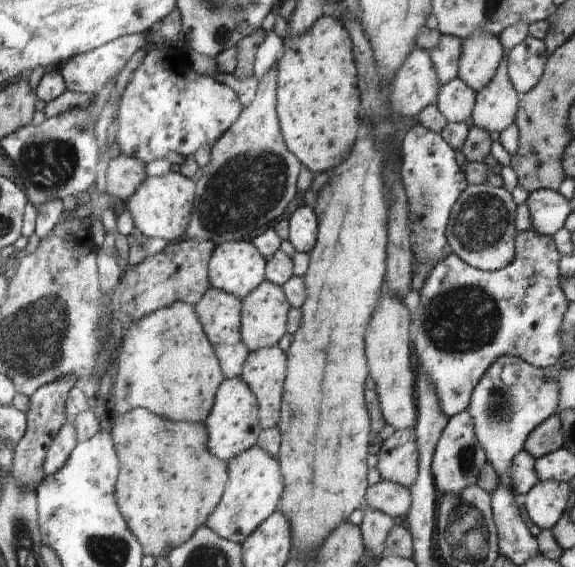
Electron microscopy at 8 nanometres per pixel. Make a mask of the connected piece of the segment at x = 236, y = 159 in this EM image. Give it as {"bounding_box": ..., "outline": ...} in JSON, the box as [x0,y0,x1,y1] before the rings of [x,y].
{"bounding_box":[188,64,300,246],"outline":[[[275,64],[268,69],[266,77],[258,81],[255,96],[244,106],[239,119],[212,145],[210,161],[196,182],[194,211],[188,224],[189,239],[212,241],[217,246],[226,239],[228,229],[228,242],[246,240],[250,233],[276,221],[296,197],[300,163],[283,140],[276,115],[277,81],[278,65]]]}

